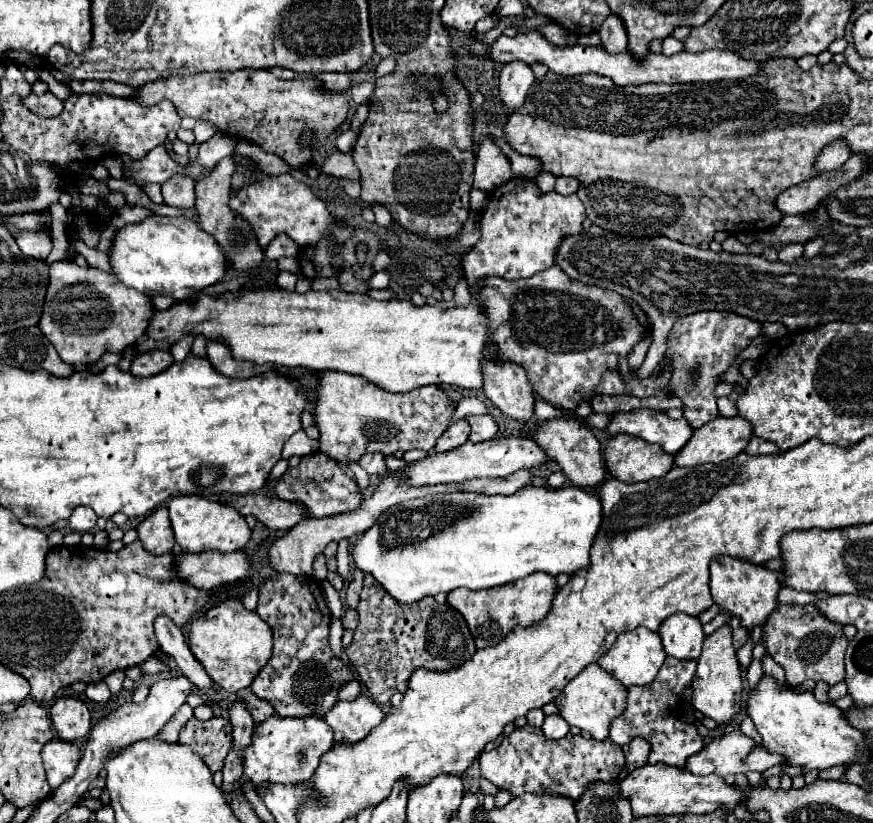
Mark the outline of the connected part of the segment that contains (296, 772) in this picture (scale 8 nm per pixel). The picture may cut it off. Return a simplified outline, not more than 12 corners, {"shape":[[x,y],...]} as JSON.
{"shape":[[272,716],[242,752],[244,780],[302,784],[334,744],[318,716]]}

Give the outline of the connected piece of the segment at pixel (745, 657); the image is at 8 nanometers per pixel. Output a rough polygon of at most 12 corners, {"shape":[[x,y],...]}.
{"shape":[[750,630],[746,644],[736,652],[738,662],[748,668],[752,660],[752,642]]}

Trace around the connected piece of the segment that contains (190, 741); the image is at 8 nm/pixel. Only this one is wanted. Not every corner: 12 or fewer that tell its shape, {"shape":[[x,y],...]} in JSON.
{"shape":[[190,718],[178,742],[216,772],[232,748],[226,718]]}

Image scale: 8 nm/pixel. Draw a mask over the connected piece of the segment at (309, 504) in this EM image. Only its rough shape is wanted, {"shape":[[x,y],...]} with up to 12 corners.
{"shape":[[324,452],[302,456],[274,494],[308,516],[352,512],[362,494]]}

